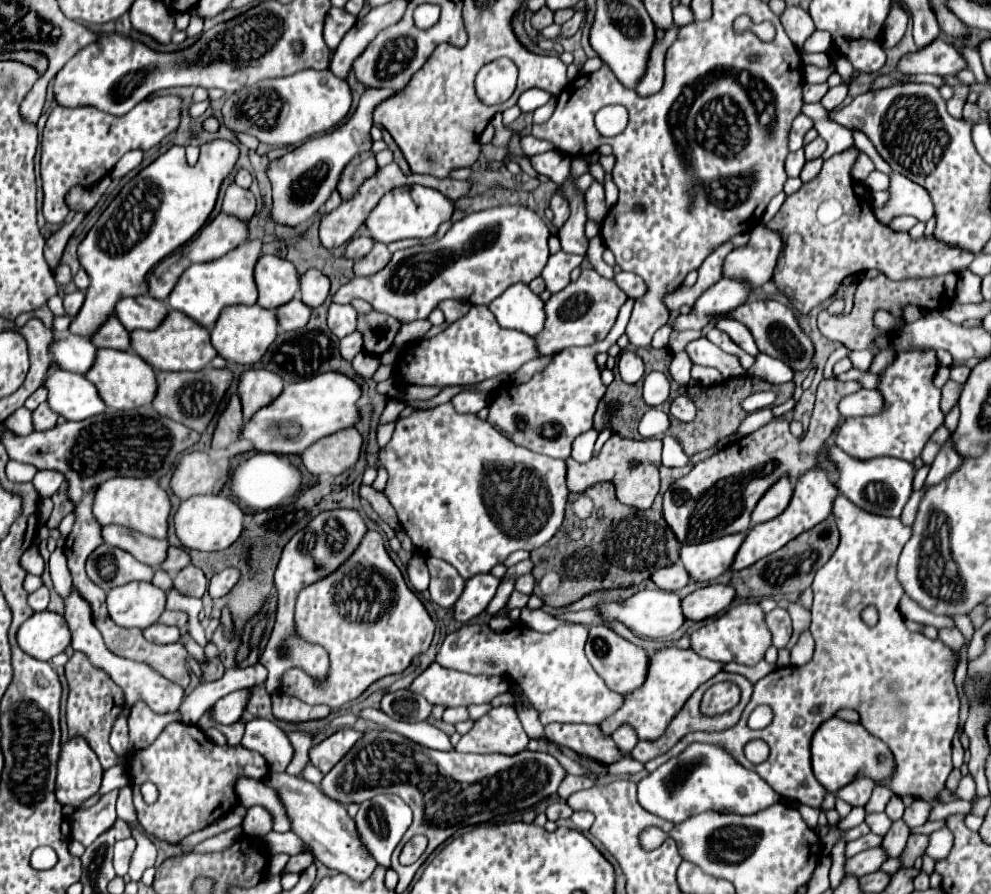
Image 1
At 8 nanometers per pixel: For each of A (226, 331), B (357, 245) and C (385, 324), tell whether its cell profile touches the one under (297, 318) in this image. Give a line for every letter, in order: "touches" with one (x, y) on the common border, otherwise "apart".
A: touches (276, 319)
B: apart
C: apart

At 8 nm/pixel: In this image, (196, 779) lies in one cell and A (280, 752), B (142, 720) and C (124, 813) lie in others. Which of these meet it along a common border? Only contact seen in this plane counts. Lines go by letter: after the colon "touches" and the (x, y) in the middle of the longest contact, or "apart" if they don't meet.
A: touches (259, 754)
B: touches (155, 737)
C: touches (133, 803)

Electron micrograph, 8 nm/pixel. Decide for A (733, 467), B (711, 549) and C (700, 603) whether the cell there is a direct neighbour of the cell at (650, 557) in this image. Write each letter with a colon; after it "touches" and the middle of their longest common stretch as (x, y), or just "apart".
A: touches (667, 523)
B: touches (678, 552)
C: apart

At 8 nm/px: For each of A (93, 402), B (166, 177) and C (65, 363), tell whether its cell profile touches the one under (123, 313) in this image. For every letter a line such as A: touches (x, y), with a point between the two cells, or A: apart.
A: apart
B: touches (127, 296)
C: apart

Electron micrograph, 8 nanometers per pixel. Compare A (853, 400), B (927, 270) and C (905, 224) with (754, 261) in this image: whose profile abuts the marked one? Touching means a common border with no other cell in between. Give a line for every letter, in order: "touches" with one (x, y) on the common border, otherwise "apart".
A: apart
B: touches (780, 250)
C: apart

